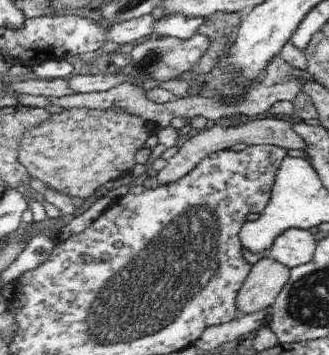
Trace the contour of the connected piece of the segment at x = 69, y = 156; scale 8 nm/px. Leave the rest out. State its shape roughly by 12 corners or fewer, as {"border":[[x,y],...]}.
{"border":[[69,108],[26,129],[32,178],[82,200],[124,177],[156,124]]}

